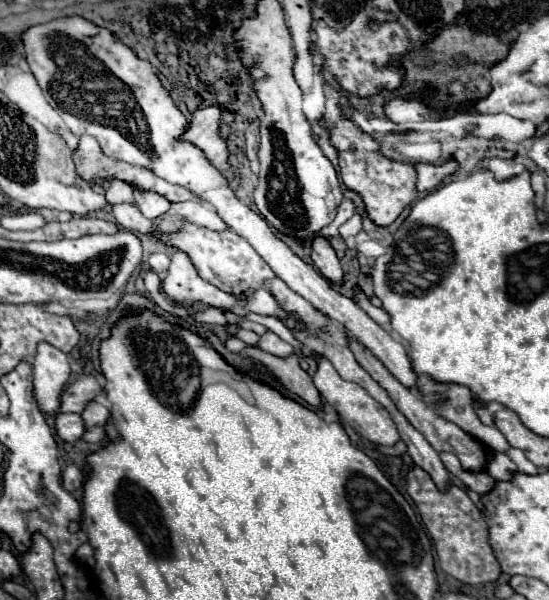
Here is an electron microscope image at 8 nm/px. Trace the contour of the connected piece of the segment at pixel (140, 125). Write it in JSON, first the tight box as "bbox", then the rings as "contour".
{"bbox":[21,16,419,386],"contour":[[[65,16],[29,26],[21,34],[21,40],[27,64],[41,86],[45,100],[63,118],[71,132],[93,136],[109,158],[147,168],[155,176],[179,184],[201,200],[213,204],[221,220],[243,236],[293,292],[309,300],[325,316],[341,322],[345,330],[373,352],[403,386],[415,386],[419,376],[415,374],[401,340],[371,320],[351,298],[337,292],[331,282],[315,270],[315,266],[301,260],[281,238],[277,238],[267,220],[235,196],[229,180],[207,160],[203,150],[183,140],[189,120],[163,88],[149,60],[139,58],[133,48],[119,42],[113,32],[85,20],[83,16]]]}

